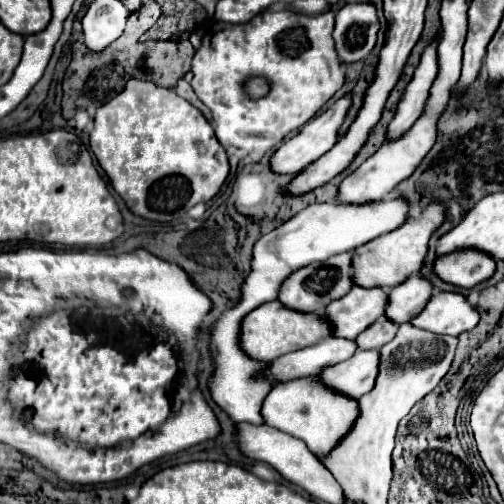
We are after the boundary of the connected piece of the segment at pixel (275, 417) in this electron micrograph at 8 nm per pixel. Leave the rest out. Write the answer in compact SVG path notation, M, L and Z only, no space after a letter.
M302 378L298 382L286 382L286 386L274 386L262 402L262 418L264 424L306 442L306 446L318 456L322 450L330 450L330 446L338 442L338 434L346 434L346 430L350 430L356 408L356 400L342 398L342 394L330 394L320 386L314 386L314 378Z

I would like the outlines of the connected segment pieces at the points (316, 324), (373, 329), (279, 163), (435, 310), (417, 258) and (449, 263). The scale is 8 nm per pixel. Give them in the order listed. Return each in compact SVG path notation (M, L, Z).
M276 300L266 302L258 308L254 308L250 314L244 316L240 324L240 348L258 362L272 362L274 358L280 358L282 354L312 346L320 342L322 338L330 336L330 330L326 322L322 322L320 314L298 314L294 310L286 310Z
M380 318L372 326L368 326L362 334L358 334L358 338L356 338L358 350L380 350L386 342L390 342L394 338L396 330L398 328L394 326L394 322Z
M344 96L340 98L338 102L330 104L326 112L322 112L320 116L312 118L294 138L286 140L272 156L270 156L270 170L274 174L296 174L300 172L302 168L306 168L308 164L312 164L314 160L318 160L320 156L324 156L338 140L338 128L340 124L344 122L344 116L350 108L350 96Z
M438 292L428 300L424 310L410 320L410 324L434 334L460 336L462 332L472 330L478 320L478 310L468 304L464 296L454 292Z
M434 202L430 204L420 218L416 220L408 220L404 226L400 226L398 230L384 234L380 238L374 238L372 242L366 242L362 246L358 246L352 254L352 280L356 286L364 286L364 288L392 288L396 284L402 284L404 280L408 280L410 276L416 276L422 268L424 256L428 252L428 240L432 236L432 232L444 222L444 210L442 204Z
M462 250L458 254L446 254L446 258L436 258L434 274L456 288L474 288L496 270L496 260L480 250Z

